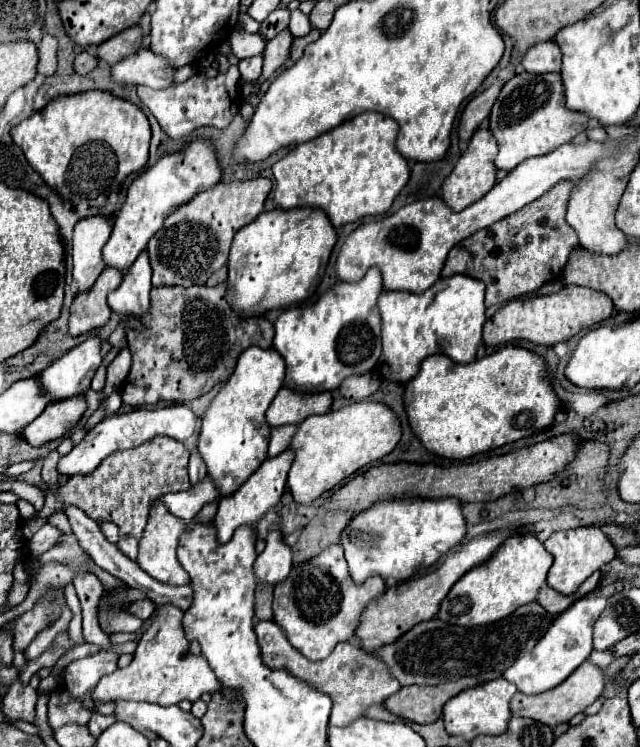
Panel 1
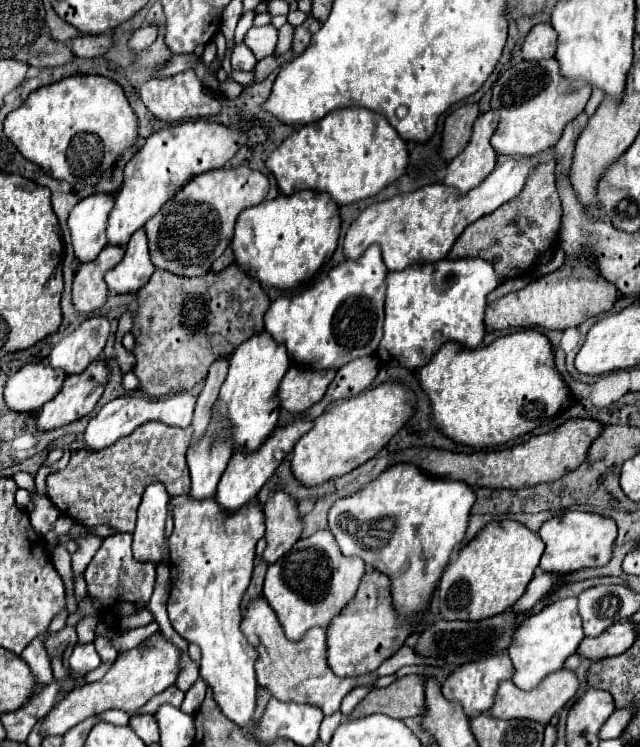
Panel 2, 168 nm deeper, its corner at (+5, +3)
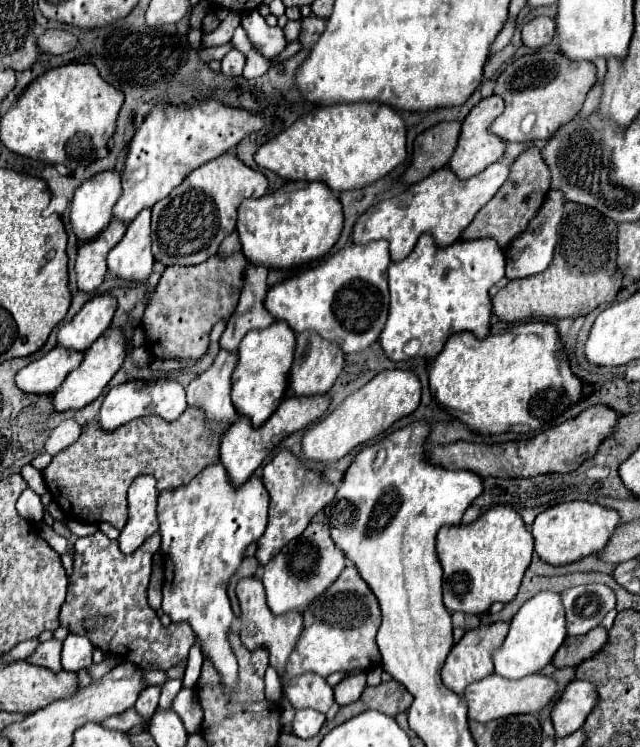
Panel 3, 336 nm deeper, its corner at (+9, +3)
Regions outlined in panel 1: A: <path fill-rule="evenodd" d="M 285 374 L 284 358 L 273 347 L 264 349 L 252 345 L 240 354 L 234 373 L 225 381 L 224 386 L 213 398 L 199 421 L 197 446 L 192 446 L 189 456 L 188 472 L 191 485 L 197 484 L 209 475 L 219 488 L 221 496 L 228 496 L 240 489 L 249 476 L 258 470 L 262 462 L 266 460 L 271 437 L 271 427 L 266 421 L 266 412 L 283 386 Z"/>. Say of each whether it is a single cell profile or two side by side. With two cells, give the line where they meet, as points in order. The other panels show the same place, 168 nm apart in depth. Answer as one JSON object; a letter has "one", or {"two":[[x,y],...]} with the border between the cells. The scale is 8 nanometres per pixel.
{"A":{"two":[[197,446],[200,458],[206,466],[207,474]]}}

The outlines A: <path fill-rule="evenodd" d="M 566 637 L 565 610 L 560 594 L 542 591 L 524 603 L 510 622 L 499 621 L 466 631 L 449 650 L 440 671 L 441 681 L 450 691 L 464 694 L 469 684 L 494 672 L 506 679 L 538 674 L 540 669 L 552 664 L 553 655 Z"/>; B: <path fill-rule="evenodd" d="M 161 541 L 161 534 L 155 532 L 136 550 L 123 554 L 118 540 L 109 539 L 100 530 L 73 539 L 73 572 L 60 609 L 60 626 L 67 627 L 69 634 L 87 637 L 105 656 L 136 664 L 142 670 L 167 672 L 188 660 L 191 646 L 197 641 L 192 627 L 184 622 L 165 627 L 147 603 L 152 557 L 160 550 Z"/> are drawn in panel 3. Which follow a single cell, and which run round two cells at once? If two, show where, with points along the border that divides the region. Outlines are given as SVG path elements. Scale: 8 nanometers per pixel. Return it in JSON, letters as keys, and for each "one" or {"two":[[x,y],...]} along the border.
{"A":{"two":[[510,622],[504,638],[491,652],[494,671]]},"B":"one"}

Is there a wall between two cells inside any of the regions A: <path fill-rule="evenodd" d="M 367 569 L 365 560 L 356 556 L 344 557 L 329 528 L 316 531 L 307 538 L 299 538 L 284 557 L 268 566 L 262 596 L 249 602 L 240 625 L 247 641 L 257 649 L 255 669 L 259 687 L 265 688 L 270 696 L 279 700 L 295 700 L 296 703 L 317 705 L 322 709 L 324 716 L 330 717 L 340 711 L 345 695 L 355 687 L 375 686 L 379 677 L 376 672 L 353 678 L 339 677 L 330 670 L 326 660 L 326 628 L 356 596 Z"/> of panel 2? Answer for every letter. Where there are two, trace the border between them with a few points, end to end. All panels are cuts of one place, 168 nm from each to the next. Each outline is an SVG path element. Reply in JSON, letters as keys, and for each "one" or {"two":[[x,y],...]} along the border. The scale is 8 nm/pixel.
{"A":{"two":[[262,595],[278,620],[282,631],[291,640],[298,640],[313,626],[325,628]]}}

